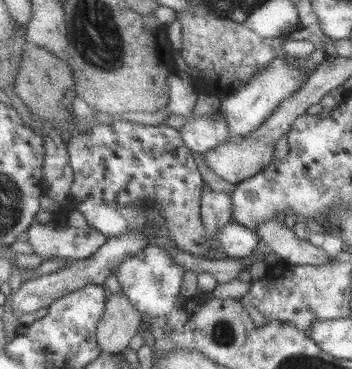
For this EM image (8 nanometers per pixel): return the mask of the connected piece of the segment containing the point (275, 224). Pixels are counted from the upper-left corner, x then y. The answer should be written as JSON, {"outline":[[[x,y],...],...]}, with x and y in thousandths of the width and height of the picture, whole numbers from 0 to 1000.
{"outline":[[[773,588],[733,604],[722,626],[750,656],[759,680],[778,686],[818,718],[912,721],[943,699],[915,672],[841,642],[830,621],[813,615],[804,599],[787,591]]]}

